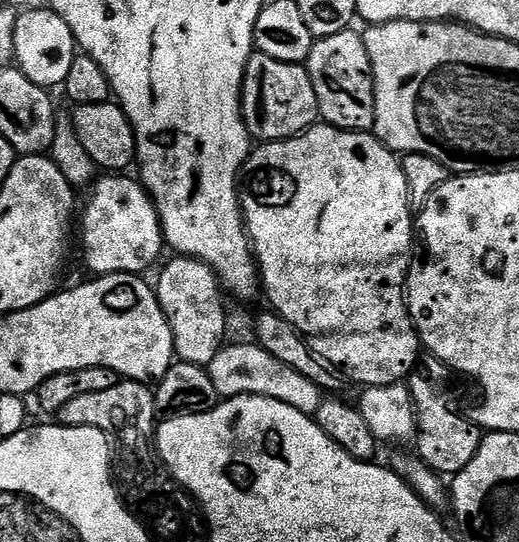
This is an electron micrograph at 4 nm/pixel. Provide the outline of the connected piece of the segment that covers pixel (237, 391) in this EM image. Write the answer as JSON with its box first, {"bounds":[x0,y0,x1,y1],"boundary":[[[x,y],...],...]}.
{"bounds":[208,342,324,417],"boundary":[[[257,342],[234,343],[223,345],[216,357],[208,365],[212,385],[216,385],[216,393],[222,399],[234,399],[237,395],[259,395],[276,401],[284,401],[284,405],[292,405],[292,409],[300,409],[300,413],[313,417],[316,409],[320,409],[324,398],[322,388],[316,386],[308,377],[296,373],[284,365],[284,361],[276,361],[272,353],[258,346]]]}

